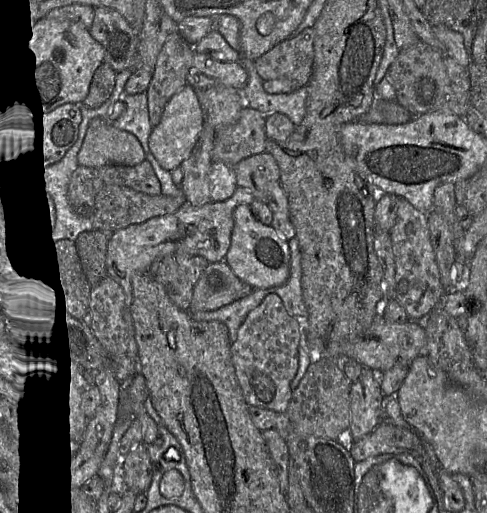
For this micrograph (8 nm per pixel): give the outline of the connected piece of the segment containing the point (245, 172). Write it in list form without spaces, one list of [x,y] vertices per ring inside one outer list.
[[[268,152],[252,155],[241,160],[234,166],[234,173],[238,187],[245,188],[250,191],[256,199],[264,202],[266,202],[267,185],[272,182],[279,182],[280,180],[279,166],[273,155]]]

